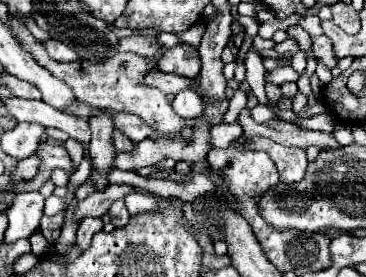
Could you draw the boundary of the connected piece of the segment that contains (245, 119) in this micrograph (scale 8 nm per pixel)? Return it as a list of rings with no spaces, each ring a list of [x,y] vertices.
[[[247,106],[239,112],[237,122],[243,126],[245,132],[249,132],[247,136],[267,136],[279,144],[299,146],[299,148],[307,148],[311,144],[315,144],[319,148],[339,148],[333,134],[327,134],[327,132],[299,130],[295,124],[285,122],[285,120],[269,120],[269,122],[257,124]]]

